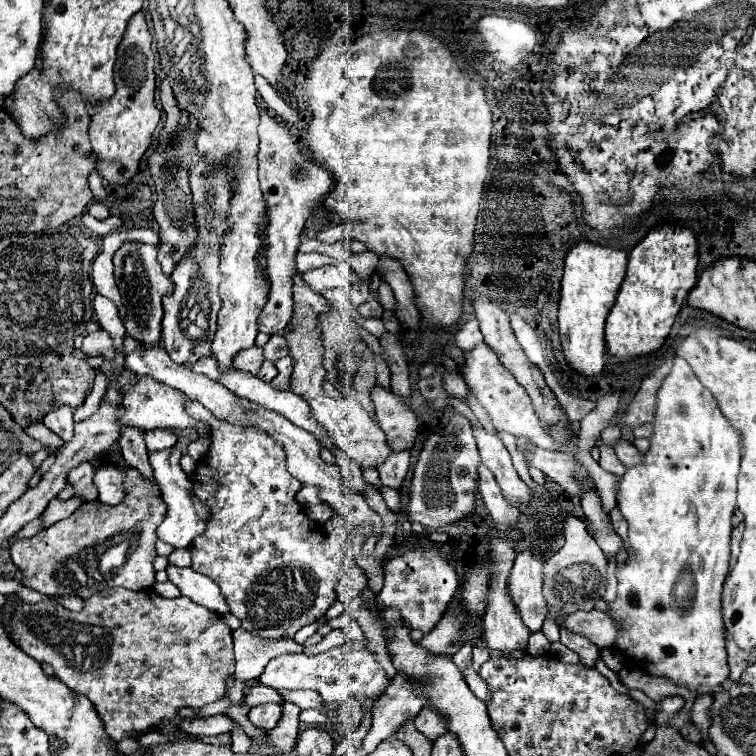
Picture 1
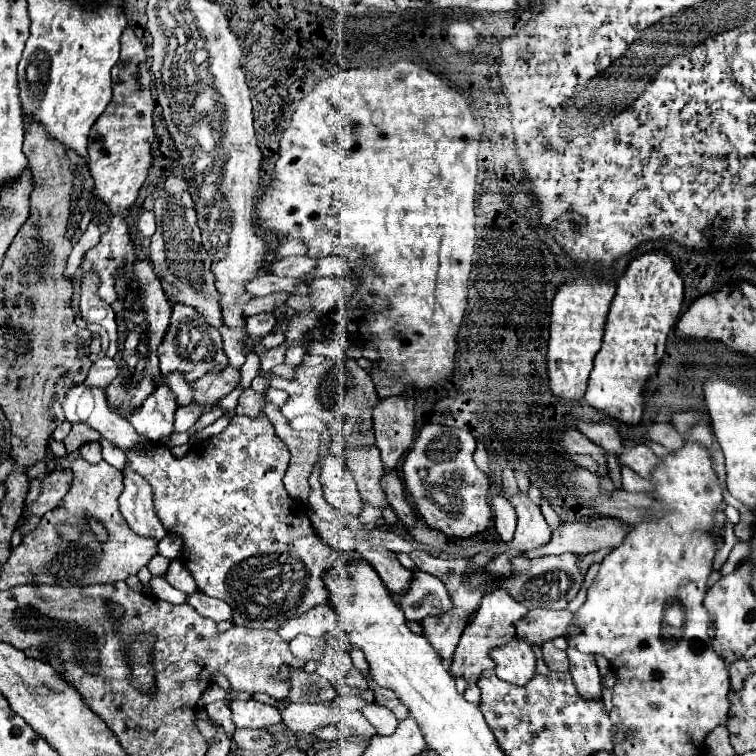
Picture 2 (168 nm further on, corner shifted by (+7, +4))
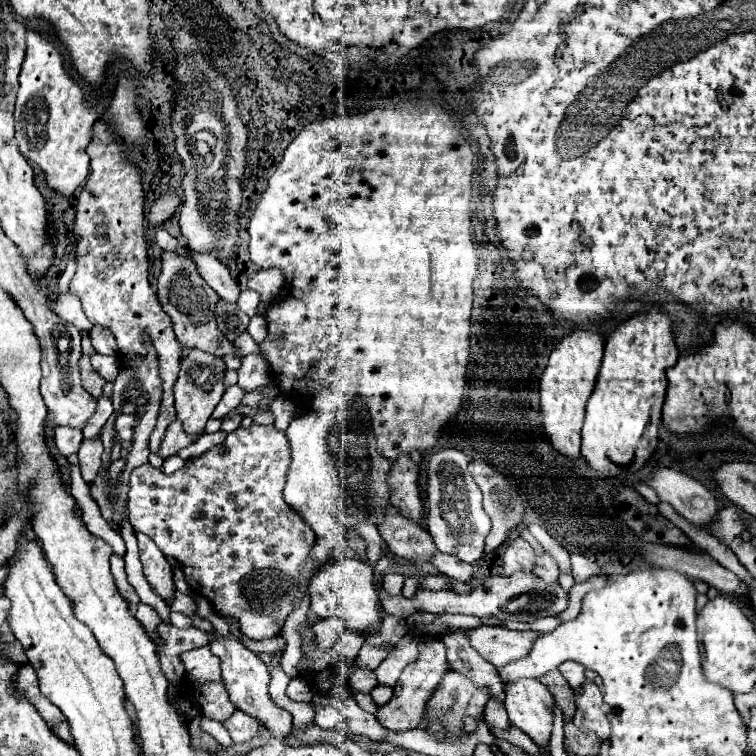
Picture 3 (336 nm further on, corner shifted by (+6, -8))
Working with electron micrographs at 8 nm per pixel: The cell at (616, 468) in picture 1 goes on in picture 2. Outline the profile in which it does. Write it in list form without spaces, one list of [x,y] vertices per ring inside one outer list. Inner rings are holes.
[[[627,466],[621,468],[621,476],[623,476],[623,490],[627,490],[627,492],[649,492],[649,490],[653,490],[653,484],[649,480],[641,478],[639,474],[635,474]]]

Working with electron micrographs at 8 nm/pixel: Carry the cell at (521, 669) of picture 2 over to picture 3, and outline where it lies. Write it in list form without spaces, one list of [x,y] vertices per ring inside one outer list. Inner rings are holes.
[[[538,678],[510,680],[504,684],[504,706],[516,728],[526,732],[538,746],[550,740],[552,704],[550,690]]]

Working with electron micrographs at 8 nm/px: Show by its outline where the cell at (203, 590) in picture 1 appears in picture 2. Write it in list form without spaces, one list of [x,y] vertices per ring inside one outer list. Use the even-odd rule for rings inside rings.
[[[193,592],[189,594],[189,604],[203,616],[215,622],[231,622],[233,620],[233,612],[231,608],[217,598],[209,598],[203,592]]]

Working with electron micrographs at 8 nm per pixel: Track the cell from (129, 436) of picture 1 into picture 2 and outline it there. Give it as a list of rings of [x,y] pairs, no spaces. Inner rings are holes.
[[[125,468],[123,484],[125,490],[119,498],[119,506],[129,528],[143,538],[153,538],[157,542],[163,540],[163,526],[155,520],[155,512],[151,508],[151,488],[147,488],[131,468]]]

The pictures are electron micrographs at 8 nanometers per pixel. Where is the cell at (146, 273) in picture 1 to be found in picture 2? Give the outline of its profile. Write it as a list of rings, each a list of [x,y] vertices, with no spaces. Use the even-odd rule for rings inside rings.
[[[137,260],[135,264],[119,270],[117,282],[117,302],[113,304],[113,310],[117,314],[117,326],[119,326],[119,350],[115,354],[115,362],[119,368],[117,378],[107,386],[107,402],[115,408],[115,412],[121,418],[129,418],[133,412],[141,408],[141,404],[155,392],[155,376],[159,376],[159,356],[157,348],[161,346],[171,318],[171,304],[153,274],[153,268],[149,262]]]

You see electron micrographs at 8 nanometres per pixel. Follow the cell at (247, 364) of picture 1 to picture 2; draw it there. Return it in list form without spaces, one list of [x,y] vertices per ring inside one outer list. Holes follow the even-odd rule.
[[[227,366],[223,372],[209,372],[193,384],[193,402],[197,406],[215,406],[239,384],[239,370]]]

